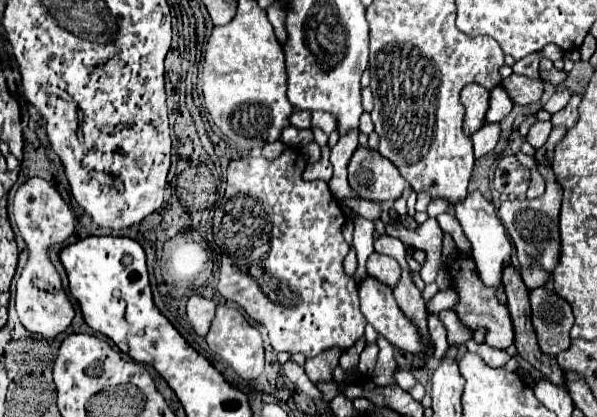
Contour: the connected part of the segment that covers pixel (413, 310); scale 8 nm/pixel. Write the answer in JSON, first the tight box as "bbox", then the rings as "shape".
{"bbox":[392,269,430,341],"shape":[[[402,269],[400,281],[396,283],[396,287],[392,287],[392,291],[394,291],[394,299],[396,299],[398,307],[406,313],[406,317],[410,317],[418,325],[424,341],[430,341],[430,335],[426,329],[426,317],[428,315],[426,315],[424,299],[420,295],[420,291],[416,289],[416,285],[412,283],[408,269]]]}

